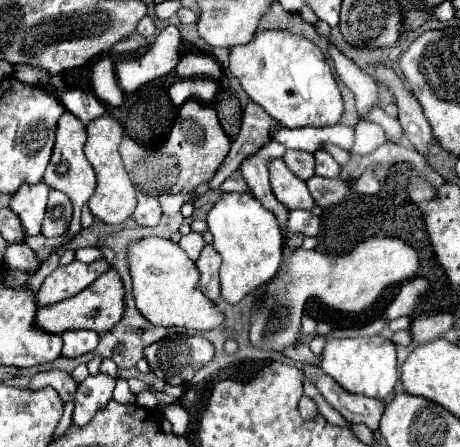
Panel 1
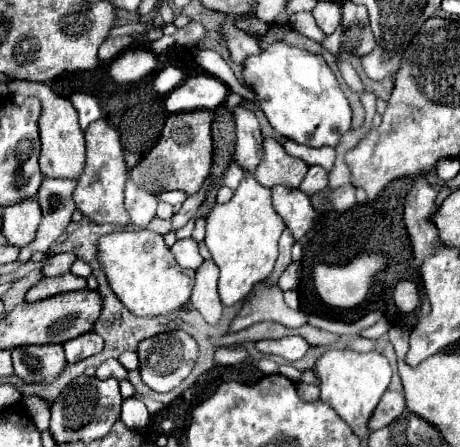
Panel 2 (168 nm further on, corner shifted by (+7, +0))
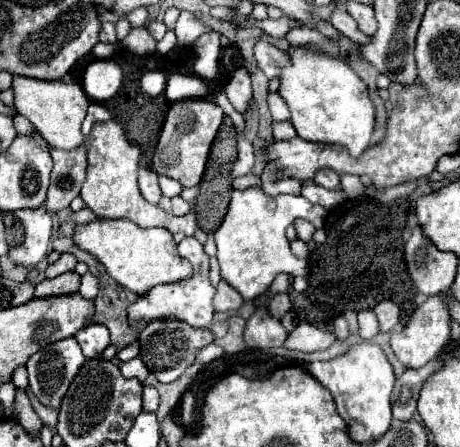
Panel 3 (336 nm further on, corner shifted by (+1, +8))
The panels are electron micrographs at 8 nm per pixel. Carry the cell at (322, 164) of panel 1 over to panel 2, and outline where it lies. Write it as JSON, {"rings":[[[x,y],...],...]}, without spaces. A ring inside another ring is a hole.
{"rings":[[[310,166],[308,174],[304,176],[300,190],[308,196],[314,196],[318,192],[322,192],[328,186],[328,172],[322,166]]]}

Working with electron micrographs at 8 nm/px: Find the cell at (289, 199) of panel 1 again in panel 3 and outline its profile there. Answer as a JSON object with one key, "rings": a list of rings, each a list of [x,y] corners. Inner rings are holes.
{"rings":[[[294,220],[294,228],[298,232],[298,238],[302,242],[310,242],[312,240],[312,234],[314,234],[314,226],[308,222],[308,220]]]}

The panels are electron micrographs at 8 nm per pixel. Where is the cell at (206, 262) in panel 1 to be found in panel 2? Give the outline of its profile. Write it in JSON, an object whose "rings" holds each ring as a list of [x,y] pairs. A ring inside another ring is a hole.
{"rings":[[[208,260],[196,272],[196,284],[190,298],[192,306],[204,316],[208,324],[218,324],[224,310],[216,286],[218,286],[218,266],[212,260]]]}

